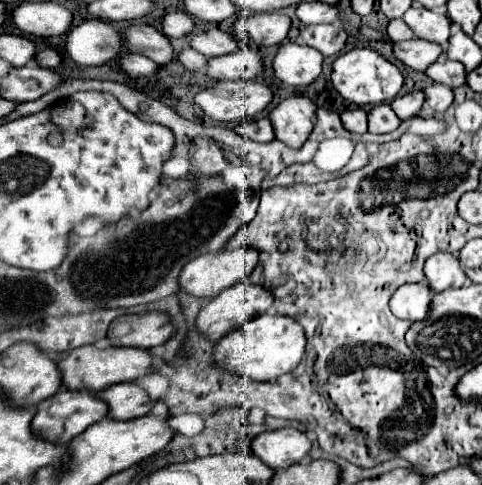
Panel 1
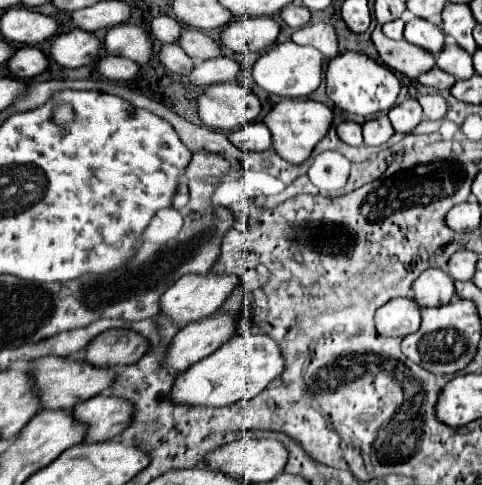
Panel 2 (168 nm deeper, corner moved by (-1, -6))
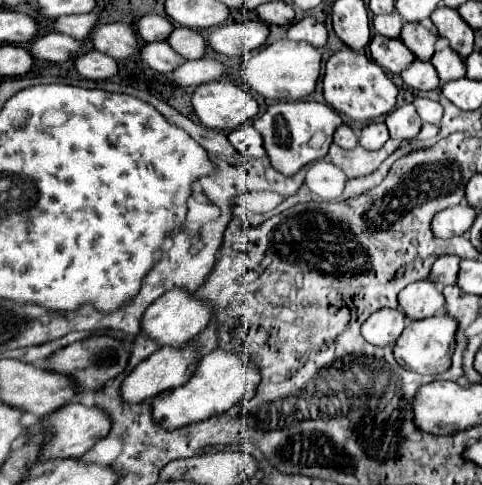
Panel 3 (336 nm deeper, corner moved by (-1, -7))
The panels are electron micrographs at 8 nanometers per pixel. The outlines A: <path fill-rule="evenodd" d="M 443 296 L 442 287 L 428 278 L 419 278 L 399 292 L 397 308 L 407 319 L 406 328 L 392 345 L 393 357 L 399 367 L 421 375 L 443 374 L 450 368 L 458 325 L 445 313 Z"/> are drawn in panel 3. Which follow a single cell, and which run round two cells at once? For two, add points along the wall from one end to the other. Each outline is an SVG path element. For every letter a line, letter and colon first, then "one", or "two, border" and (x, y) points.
A: two, border (444, 312), (422, 319), (407, 320)

